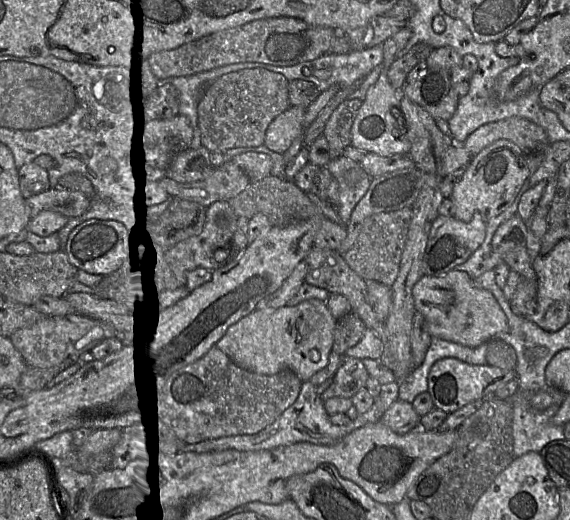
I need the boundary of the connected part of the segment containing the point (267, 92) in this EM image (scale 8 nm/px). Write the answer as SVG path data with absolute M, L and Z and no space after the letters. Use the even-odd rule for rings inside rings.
M245 68L227 73L207 85L199 103L204 122L199 126L201 146L209 152L264 144L269 124L290 108L289 80L266 68Z

